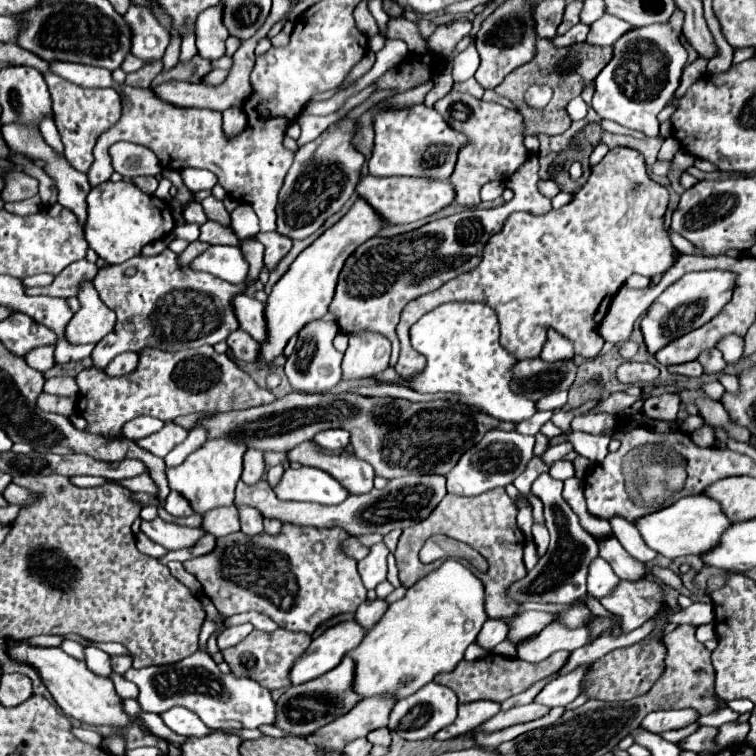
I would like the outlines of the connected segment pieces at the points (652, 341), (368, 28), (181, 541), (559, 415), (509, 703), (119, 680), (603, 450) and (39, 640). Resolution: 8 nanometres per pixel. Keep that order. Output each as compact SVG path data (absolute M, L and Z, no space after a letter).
M706 270L706 272L688 272L674 284L670 284L650 306L648 314L642 318L642 334L650 354L656 354L668 342L704 326L710 322L732 298L736 288L736 276L728 270Z
M360 2L358 4L358 8L354 10L354 18L356 18L356 26L362 30L362 34L364 36L374 36L374 34L378 34L378 26L376 26L376 20L372 18L372 14L370 14L370 10L368 10L368 6L366 6L366 2Z
M156 518L152 522L142 520L140 530L154 542L162 544L166 550L182 550L182 548L192 548L206 532L202 528L190 528L190 526L180 526L180 524L170 524L164 522L162 518Z
M558 410L558 412L554 412L554 416L552 416L552 422L554 422L558 428L562 428L562 430L568 430L568 428L570 428L570 422L572 422L572 418L574 418L574 414L572 414L570 410Z
M552 678L540 680L540 682L536 682L534 686L530 686L528 690L524 690L522 694L518 694L518 696L514 696L514 698L508 698L508 700L504 700L504 702L500 704L500 710L508 710L508 708L512 708L512 706L520 706L520 704L530 704L530 702L534 700L534 696L544 688L544 684L546 684L548 680L552 680Z
M112 674L112 682L114 682L116 694L120 698L138 698L138 686L132 684L132 682L128 682L128 680L124 680L124 676Z
M570 432L570 434L550 438L550 447L565 441L572 442L574 450L580 456L586 456L588 460L600 464L608 454L608 444L611 440L612 436L592 436L586 432Z
M36 636L26 642L32 646L60 646L64 642L64 636Z

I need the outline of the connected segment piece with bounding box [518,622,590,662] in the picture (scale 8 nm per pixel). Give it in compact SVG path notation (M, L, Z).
M552 622L546 626L538 636L530 638L528 642L518 644L518 656L526 662L542 662L556 650L576 650L588 642L588 628L568 628L562 622Z

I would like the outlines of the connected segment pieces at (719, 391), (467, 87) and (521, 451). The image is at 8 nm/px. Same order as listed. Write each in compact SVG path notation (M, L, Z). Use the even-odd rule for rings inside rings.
M718 380L703 384L701 389L713 400L720 400L725 392L725 388Z
M470 78L470 80L462 82L462 84L458 84L456 90L460 90L460 92L468 92L468 94L472 94L472 96L476 96L476 98L482 98L482 94L484 94L484 88L476 82L476 78Z
M494 428L494 430L486 432L486 436L478 444L474 444L474 448L468 448L460 456L456 468L446 474L446 488L448 488L448 492L452 492L456 496L476 496L490 488L506 486L526 468L526 464L534 456L532 448L534 448L532 436Z

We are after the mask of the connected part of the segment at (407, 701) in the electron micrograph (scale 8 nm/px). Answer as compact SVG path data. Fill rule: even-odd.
M428 682L426 686L422 686L412 696L402 698L402 700L396 702L396 706L390 712L388 728L394 730L404 740L432 738L440 728L446 728L448 724L454 722L456 708L458 708L458 700L456 700L456 694L450 688L446 688L442 684L436 684L436 682Z

